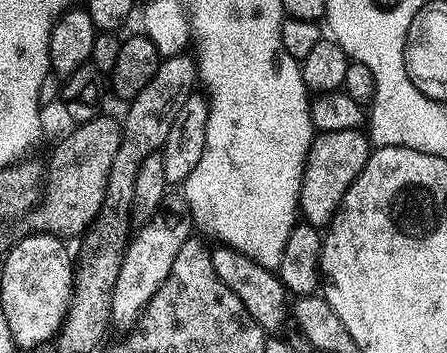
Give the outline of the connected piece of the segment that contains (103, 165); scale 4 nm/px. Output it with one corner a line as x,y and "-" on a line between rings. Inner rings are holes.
96,114
95,118
72,126
71,135
56,145
51,165
49,163
47,167
45,192
33,212
40,232
60,237
79,235
91,222
94,224
100,218
103,199
107,196
109,169
123,140
120,120
103,114

